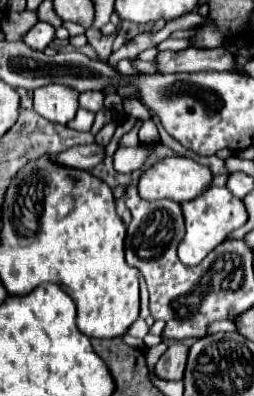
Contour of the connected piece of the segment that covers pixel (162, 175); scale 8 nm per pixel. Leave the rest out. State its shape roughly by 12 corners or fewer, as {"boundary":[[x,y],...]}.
{"boundary":[[177,156],[139,180],[143,200],[187,202],[213,182],[207,166]]}

